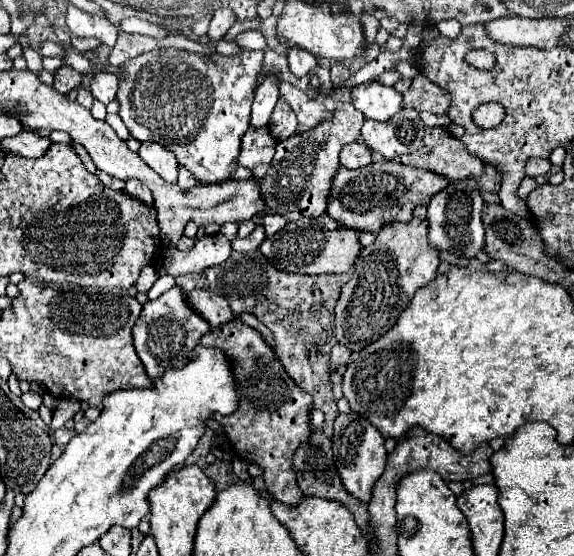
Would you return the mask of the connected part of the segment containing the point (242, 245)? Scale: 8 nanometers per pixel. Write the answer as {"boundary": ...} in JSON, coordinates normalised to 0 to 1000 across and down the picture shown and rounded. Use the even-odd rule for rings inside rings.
{"boundary":[[[446,406],[446,414],[432,424],[432,428],[415,428],[411,432],[411,442],[408,442],[408,435],[404,435],[404,446],[408,450],[415,450],[415,453],[436,453],[436,450],[446,450],[456,435],[460,435],[460,428],[463,428],[463,421],[460,421],[460,406]]]}

